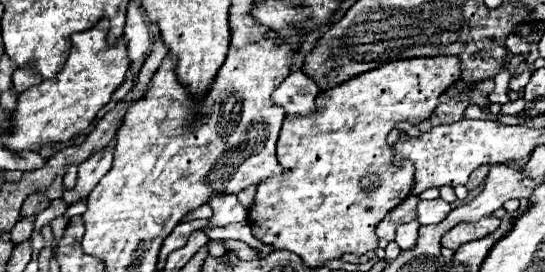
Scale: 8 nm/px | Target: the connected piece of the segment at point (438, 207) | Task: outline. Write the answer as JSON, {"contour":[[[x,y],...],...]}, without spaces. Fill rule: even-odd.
{"contour":[[[440,197],[438,199],[432,199],[432,201],[424,201],[420,199],[418,205],[416,205],[416,221],[420,225],[434,225],[434,223],[440,223],[448,213],[450,213],[452,205],[442,201]]]}

